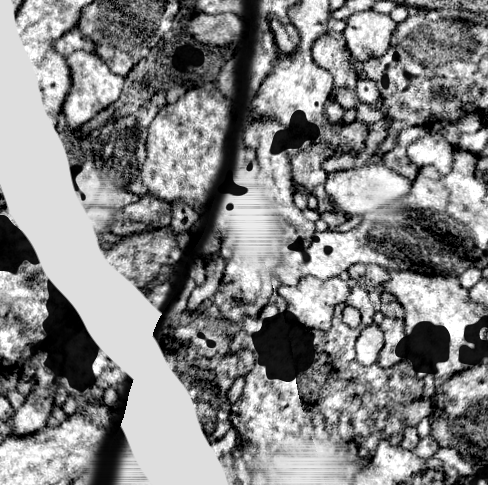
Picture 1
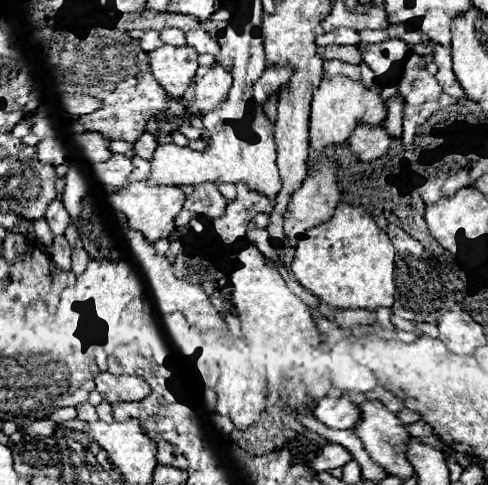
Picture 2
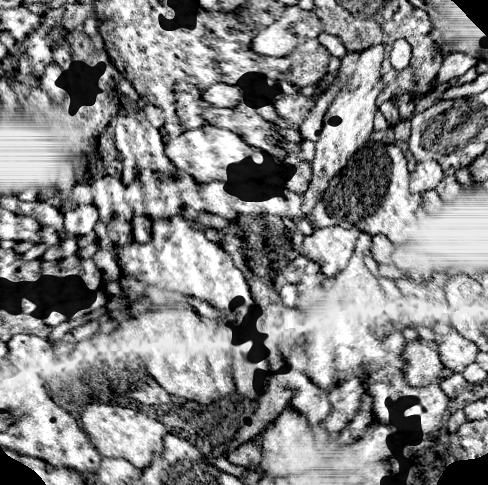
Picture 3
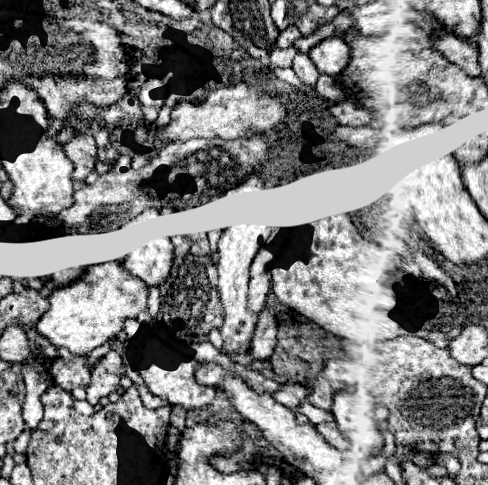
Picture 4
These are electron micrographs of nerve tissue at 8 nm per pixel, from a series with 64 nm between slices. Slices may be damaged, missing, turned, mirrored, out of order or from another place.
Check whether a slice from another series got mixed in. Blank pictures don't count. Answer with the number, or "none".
none

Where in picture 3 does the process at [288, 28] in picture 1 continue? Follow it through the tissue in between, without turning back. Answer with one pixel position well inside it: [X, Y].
[350, 434]

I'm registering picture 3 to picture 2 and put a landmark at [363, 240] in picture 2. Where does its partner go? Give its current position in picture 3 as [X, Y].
[193, 379]

